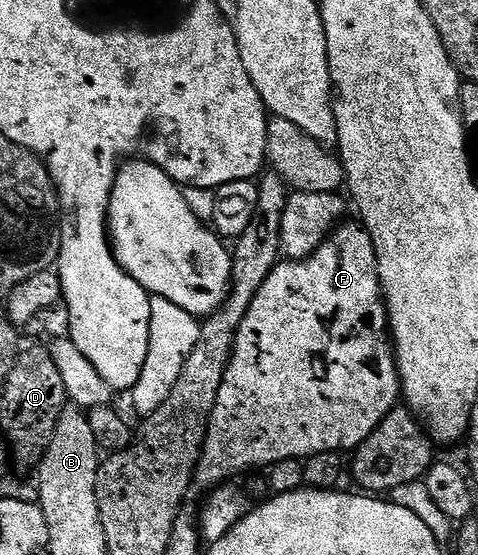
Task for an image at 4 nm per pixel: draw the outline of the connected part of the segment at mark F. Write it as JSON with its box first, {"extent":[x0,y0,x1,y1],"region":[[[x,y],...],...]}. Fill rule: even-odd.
{"extent":[195,223,401,487],"region":[[[343,223],[332,232],[327,240],[322,241],[308,257],[299,261],[280,260],[275,270],[261,283],[261,291],[253,299],[247,317],[235,336],[235,350],[231,352],[231,363],[225,371],[221,391],[217,391],[217,403],[213,407],[211,422],[207,428],[207,438],[203,444],[203,453],[199,456],[199,468],[195,470],[195,481],[208,487],[220,486],[230,482],[238,473],[259,471],[264,467],[277,464],[281,459],[306,459],[318,453],[342,454],[343,449],[354,451],[396,408],[401,397],[399,366],[395,364],[393,338],[389,332],[387,307],[383,300],[383,286],[379,284],[379,264],[373,247],[373,239],[362,224]]]}

